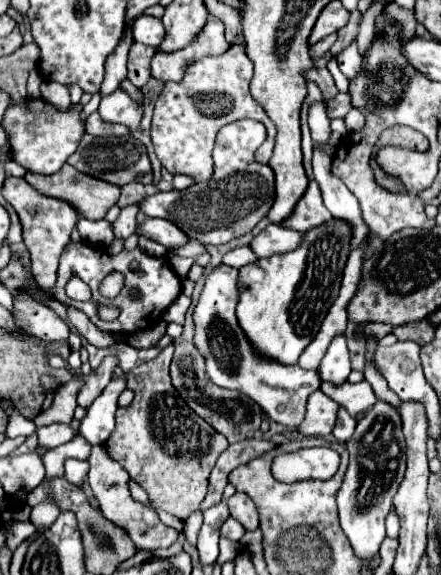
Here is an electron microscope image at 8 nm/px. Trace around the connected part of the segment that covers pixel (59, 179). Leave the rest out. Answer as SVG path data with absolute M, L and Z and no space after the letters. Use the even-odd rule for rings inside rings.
M65 164L55 174L35 174L35 172L27 172L25 174L25 180L35 190L39 190L43 196L51 196L51 198L57 198L57 200L67 200L67 204L71 204L81 214L81 218L87 218L87 220L103 220L105 214L109 212L109 208L113 204L117 204L119 192L121 192L119 186L109 184L109 182L103 182L103 180L93 178L93 176L87 176L87 174L75 170L69 164Z

